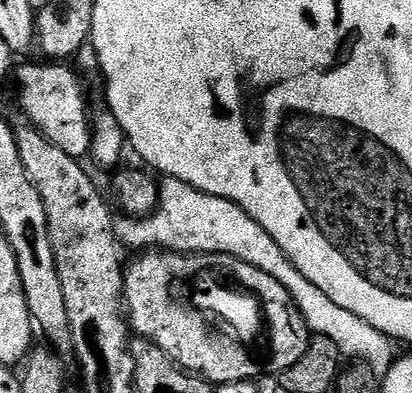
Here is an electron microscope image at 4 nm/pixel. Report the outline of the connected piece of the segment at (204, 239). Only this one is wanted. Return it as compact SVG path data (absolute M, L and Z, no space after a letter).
M165 177L163 181L159 183L160 201L151 214L143 218L120 216L115 219L116 237L125 247L133 246L136 252L159 248L164 252L178 254L229 254L232 258L242 260L274 276L274 280L278 280L278 284L290 292L313 335L321 334L334 340L345 359L361 358L365 362L363 365L373 375L376 373L377 376L383 376L388 373L394 361L393 339L378 332L374 324L366 324L362 316L354 316L354 312L346 312L346 308L334 304L334 300L330 300L322 288L314 288L314 284L310 284L310 280L306 280L306 276L294 268L294 264L284 255L282 248L278 248L262 224L242 212L238 204L222 196L210 196L177 178Z

